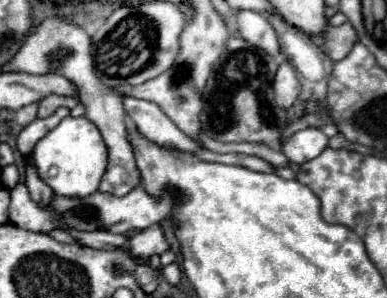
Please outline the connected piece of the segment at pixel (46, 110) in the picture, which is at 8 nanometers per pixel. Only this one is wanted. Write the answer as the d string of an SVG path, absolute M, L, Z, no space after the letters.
M51 94L51 96L43 98L43 100L39 102L39 118L51 116L59 106L75 108L75 106L77 106L77 98L73 98L73 96L57 96L57 94Z

